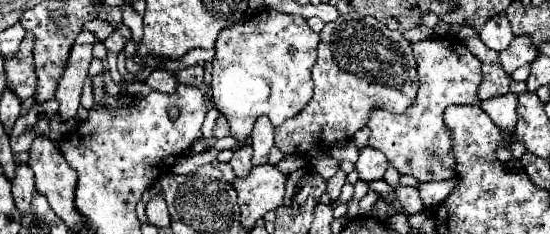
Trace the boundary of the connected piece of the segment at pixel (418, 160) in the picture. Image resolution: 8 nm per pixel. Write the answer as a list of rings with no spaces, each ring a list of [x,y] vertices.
[[[440,35],[412,43],[414,59],[418,65],[418,95],[416,101],[400,115],[386,109],[372,109],[370,113],[370,139],[368,145],[380,149],[392,167],[402,175],[412,175],[418,181],[442,181],[454,177],[454,157],[452,157],[452,139],[444,129],[442,113],[448,105],[480,105],[492,121],[502,129],[514,129],[518,117],[518,95],[508,95],[506,99],[496,97],[482,101],[478,97],[478,87],[482,83],[482,63],[470,53],[470,49],[456,35]]]

